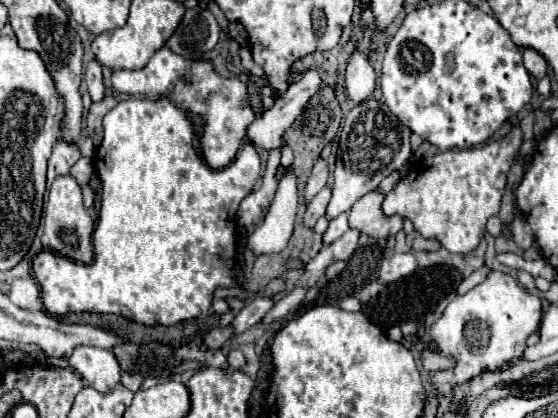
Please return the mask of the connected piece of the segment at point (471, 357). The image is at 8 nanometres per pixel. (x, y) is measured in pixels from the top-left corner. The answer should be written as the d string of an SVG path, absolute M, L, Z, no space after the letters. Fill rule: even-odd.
M490 272L488 278L470 292L456 296L440 320L430 328L432 340L444 356L456 358L454 372L432 372L430 380L438 394L448 394L454 386L476 378L484 370L498 370L506 362L518 358L526 346L526 338L540 328L542 302L536 294L522 288L510 274Z

